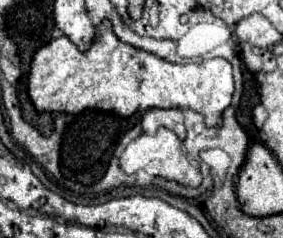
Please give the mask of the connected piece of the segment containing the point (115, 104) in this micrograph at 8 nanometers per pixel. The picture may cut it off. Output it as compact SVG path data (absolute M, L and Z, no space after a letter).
M97 30L93 46L87 52L79 52L67 36L39 48L29 70L29 96L39 112L81 114L83 110L97 108L131 116L139 108L179 106L203 114L207 126L221 126L221 114L233 96L233 68L225 58L199 64L173 64L121 42L113 30Z

